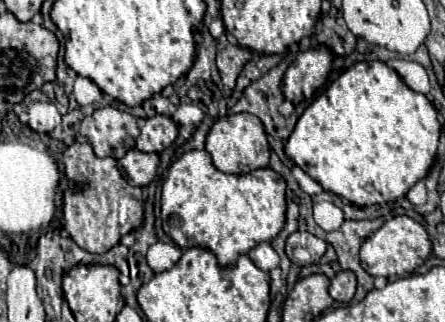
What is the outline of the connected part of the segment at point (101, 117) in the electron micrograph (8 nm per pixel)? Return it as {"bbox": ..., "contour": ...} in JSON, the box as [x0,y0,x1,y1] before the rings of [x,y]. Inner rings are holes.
{"bbox":[80,106,140,160],"contour":[[[106,106],[82,120],[80,134],[88,138],[96,156],[112,156],[118,160],[124,152],[134,148],[140,130],[134,116]]]}

